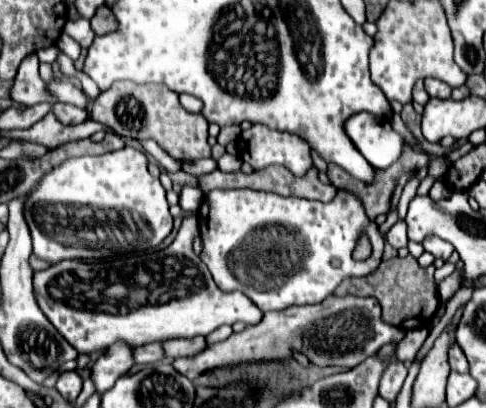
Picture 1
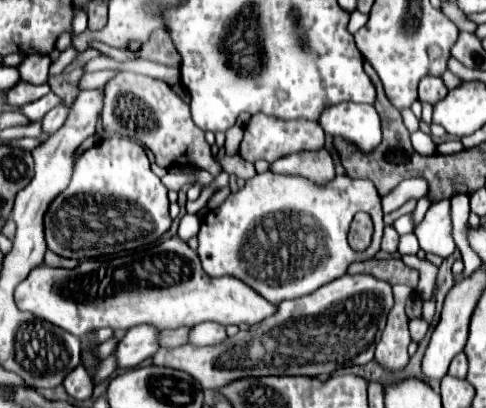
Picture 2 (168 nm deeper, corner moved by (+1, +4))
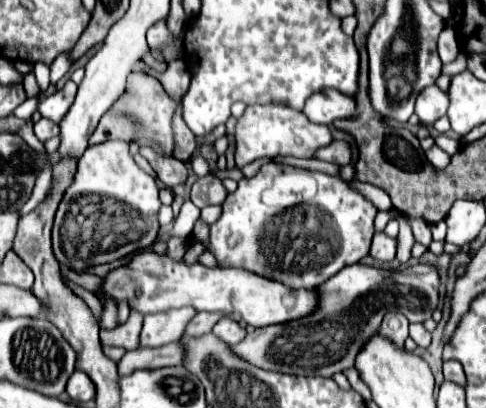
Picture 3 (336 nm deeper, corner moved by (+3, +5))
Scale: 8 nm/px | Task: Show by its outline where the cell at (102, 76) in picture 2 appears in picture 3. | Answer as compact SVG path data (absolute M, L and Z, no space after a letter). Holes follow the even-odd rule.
M66 81L62 89L54 91L38 105L38 111L42 117L48 117L54 123L60 123L60 119L64 119L64 115L68 113L68 107L72 105L74 97L76 97L76 83Z

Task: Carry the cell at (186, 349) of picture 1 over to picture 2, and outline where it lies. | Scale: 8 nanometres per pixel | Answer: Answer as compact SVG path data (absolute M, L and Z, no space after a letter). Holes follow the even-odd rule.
M202 322L190 328L188 334L188 344L192 346L210 346L210 344L220 344L226 338L224 326L216 322Z

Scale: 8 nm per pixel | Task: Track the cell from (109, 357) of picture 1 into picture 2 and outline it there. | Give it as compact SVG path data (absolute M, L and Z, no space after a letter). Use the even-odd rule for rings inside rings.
M146 324L130 328L116 346L116 352L114 352L116 366L124 368L124 370L136 368L138 364L142 364L144 360L154 356L154 352L158 350L156 334L158 334L156 328L146 326Z

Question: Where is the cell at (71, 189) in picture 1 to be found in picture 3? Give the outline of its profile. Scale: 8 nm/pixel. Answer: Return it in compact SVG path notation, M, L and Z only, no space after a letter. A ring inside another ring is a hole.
M126 141L88 147L78 161L74 183L64 193L52 227L52 247L58 263L88 269L146 249L158 237L158 187L128 153Z

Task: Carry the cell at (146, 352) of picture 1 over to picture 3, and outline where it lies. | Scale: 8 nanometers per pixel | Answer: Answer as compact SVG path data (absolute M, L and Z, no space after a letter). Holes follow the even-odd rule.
M200 313L200 315L196 315L192 321L190 321L190 325L186 327L186 335L204 335L204 333L210 333L212 331L212 327L222 319L222 317L232 317L232 319L236 319L236 321L240 321L240 315L220 315L220 313Z

